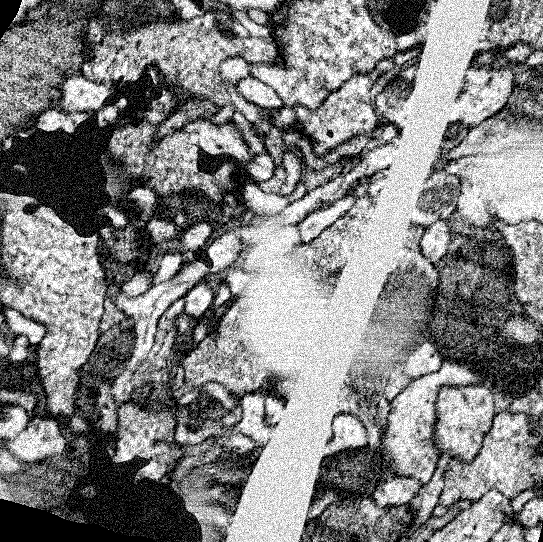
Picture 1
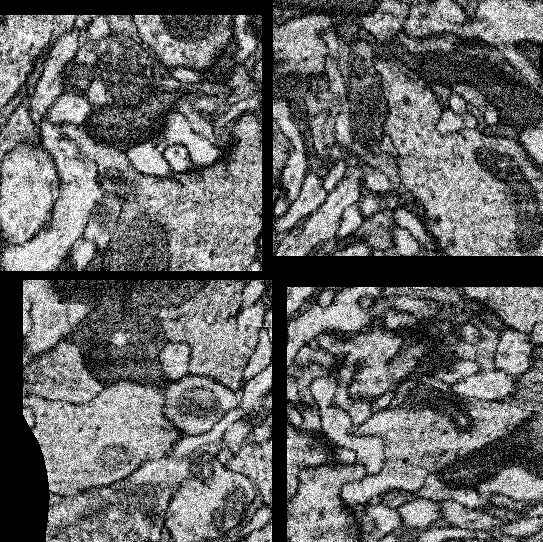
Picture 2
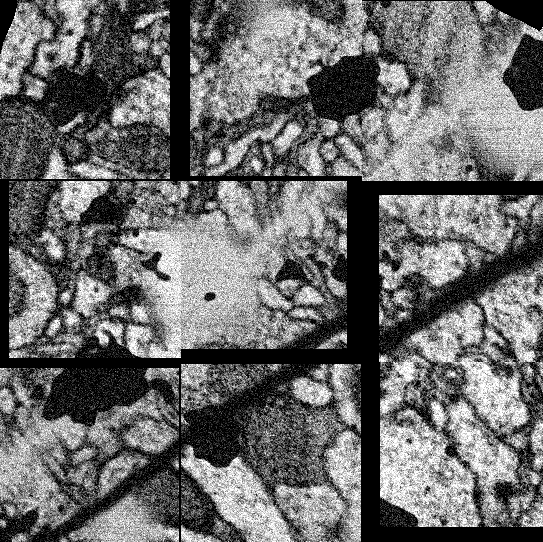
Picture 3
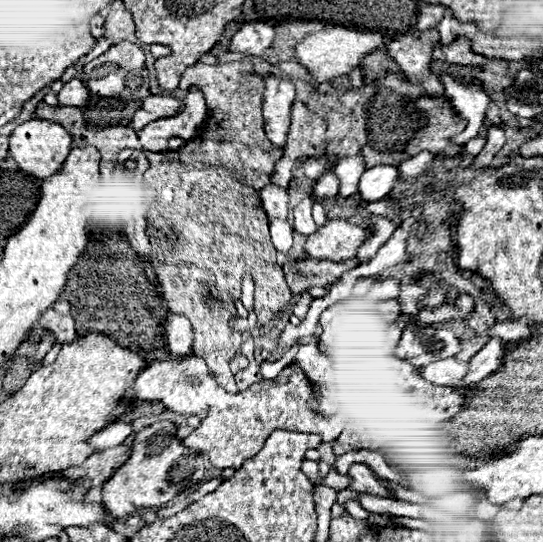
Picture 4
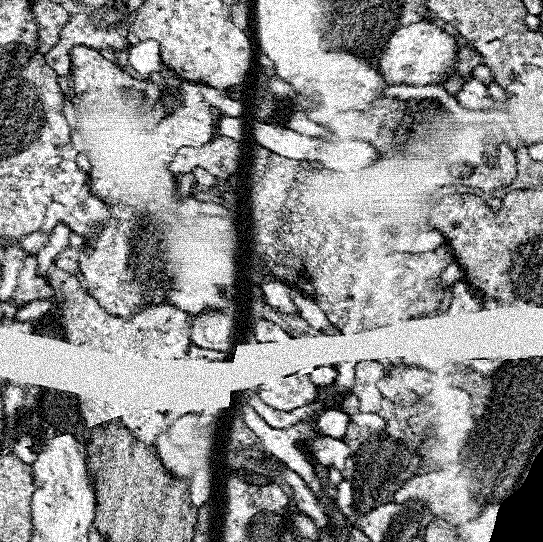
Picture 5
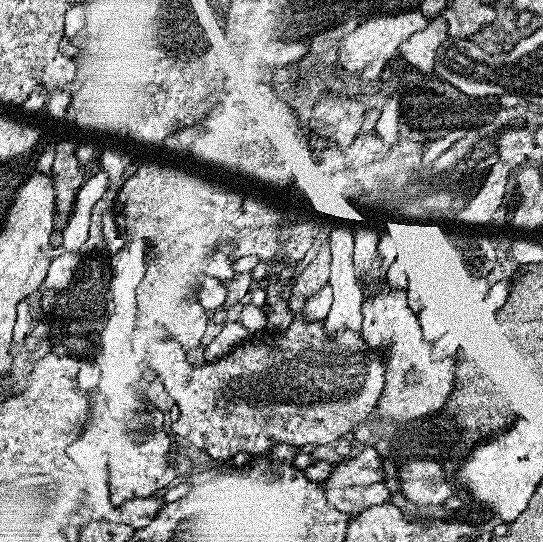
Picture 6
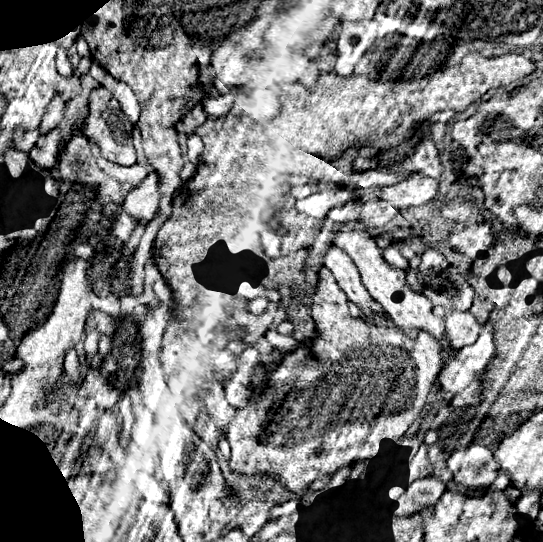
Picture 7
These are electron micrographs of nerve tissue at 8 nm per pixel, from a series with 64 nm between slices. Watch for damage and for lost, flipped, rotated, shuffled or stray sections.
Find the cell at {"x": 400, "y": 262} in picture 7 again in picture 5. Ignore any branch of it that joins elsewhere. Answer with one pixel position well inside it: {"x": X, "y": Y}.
{"x": 218, "y": 332}

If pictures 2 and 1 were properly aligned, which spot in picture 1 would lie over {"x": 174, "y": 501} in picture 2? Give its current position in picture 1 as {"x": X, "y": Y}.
{"x": 496, "y": 110}

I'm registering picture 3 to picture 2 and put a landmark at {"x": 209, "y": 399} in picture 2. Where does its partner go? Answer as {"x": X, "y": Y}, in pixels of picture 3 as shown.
{"x": 355, "y": 371}

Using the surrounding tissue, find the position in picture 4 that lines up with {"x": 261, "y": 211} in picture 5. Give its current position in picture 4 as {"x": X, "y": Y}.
{"x": 218, "y": 232}

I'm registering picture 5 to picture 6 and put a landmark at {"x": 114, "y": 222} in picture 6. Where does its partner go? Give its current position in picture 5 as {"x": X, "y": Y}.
{"x": 299, "y": 156}

